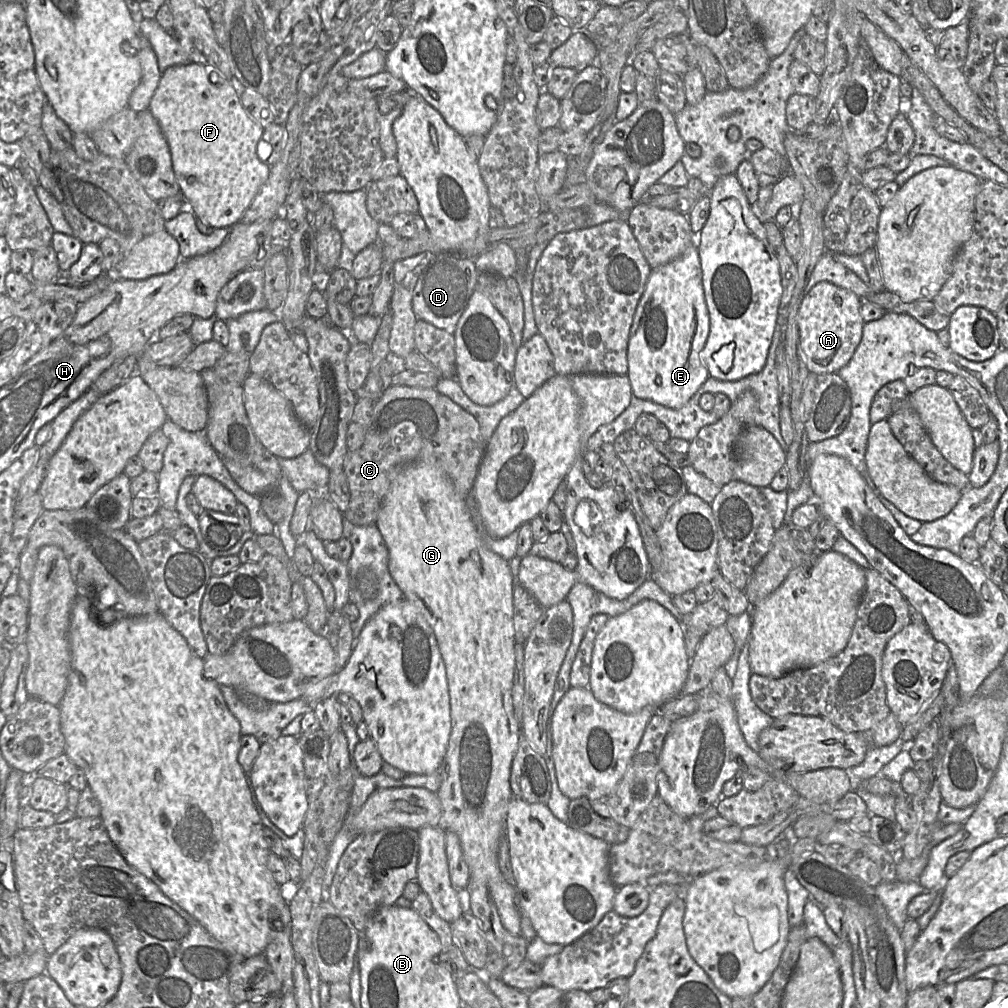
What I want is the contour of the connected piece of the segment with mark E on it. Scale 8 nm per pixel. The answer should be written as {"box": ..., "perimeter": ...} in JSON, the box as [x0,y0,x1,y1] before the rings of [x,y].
{"box":[628,240,710,409],"perimeter":[[[695,240],[684,253],[653,268],[636,308],[628,340],[628,373],[633,395],[672,409],[684,406],[708,379],[701,359],[710,330]]]}

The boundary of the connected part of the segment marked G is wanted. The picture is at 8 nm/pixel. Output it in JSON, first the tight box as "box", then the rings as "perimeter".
{"box":[375,465,521,935],"perimeter":[[[408,465],[394,478],[383,498],[375,525],[388,549],[389,572],[403,597],[420,609],[432,628],[446,667],[451,734],[438,771],[442,779],[436,792],[442,808],[438,826],[458,836],[470,879],[480,879],[487,885],[502,925],[512,935],[520,935],[517,889],[504,879],[498,865],[499,841],[509,803],[514,797],[510,787],[512,761],[521,735],[512,699],[515,581],[509,561],[487,547],[471,519],[465,499],[457,493],[450,479],[433,466]]]}

